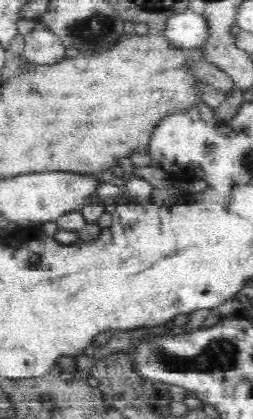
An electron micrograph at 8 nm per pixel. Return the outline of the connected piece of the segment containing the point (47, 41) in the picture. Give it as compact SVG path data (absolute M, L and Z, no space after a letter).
M36 21L34 29L24 36L24 54L22 58L35 64L53 64L65 57L66 46L43 23Z

